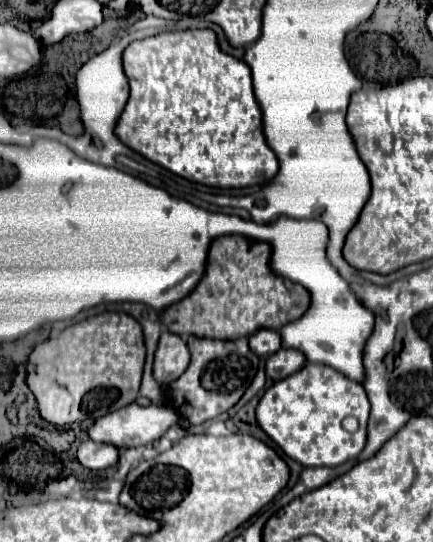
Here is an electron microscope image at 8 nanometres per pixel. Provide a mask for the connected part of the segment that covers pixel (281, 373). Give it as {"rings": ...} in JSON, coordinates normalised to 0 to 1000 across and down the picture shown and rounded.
{"rings":[[[647,642],[637,653],[624,653],[614,661],[614,694],[624,694],[628,701],[651,701],[679,690],[684,683],[693,683],[702,672],[707,672],[707,661],[697,649]]]}

